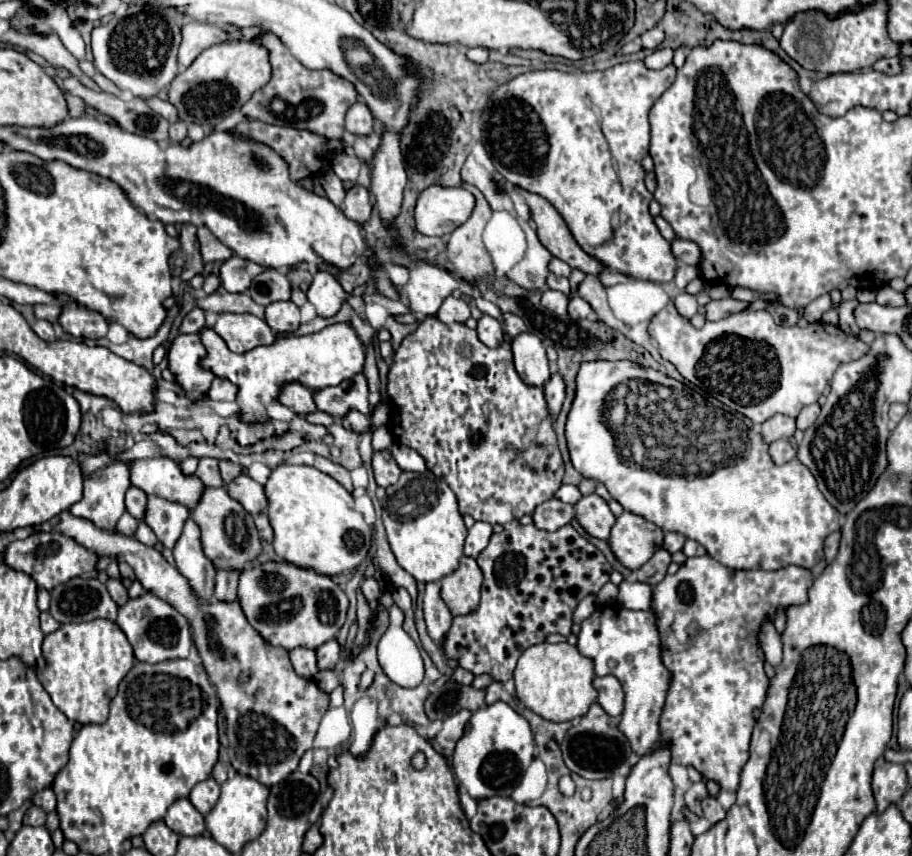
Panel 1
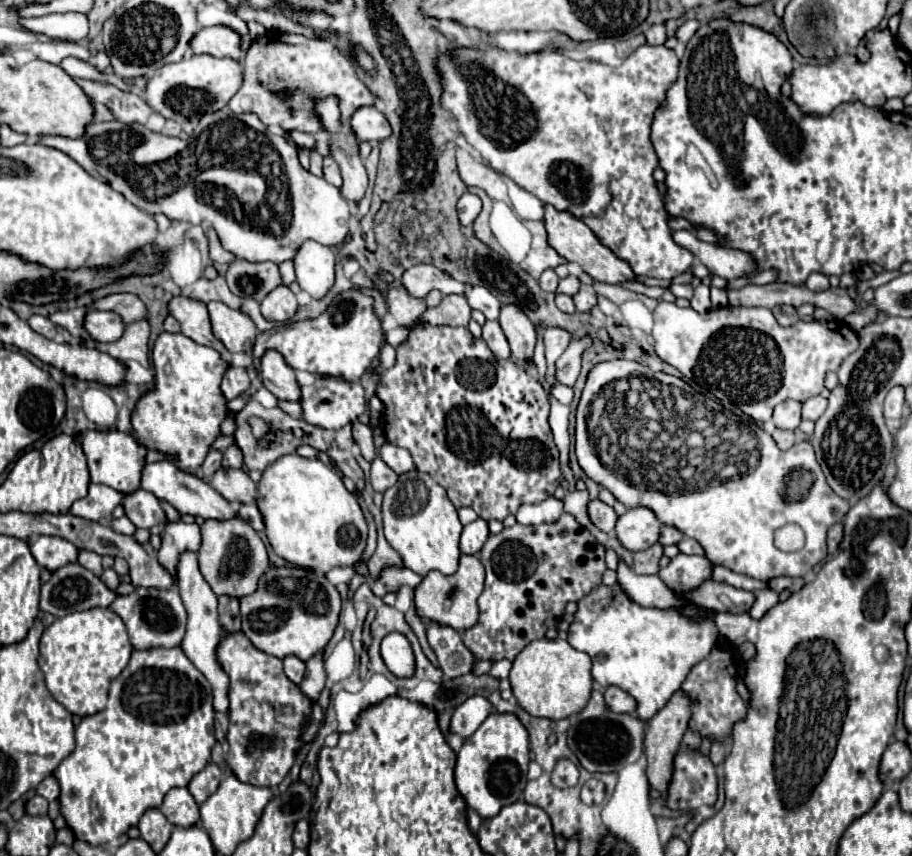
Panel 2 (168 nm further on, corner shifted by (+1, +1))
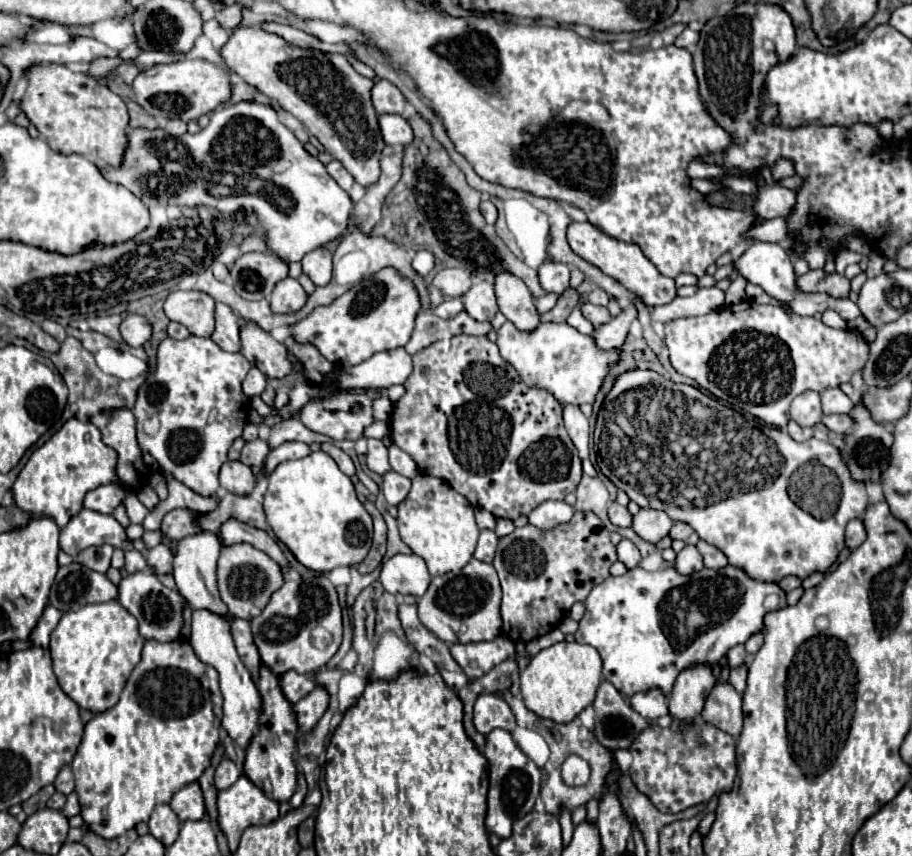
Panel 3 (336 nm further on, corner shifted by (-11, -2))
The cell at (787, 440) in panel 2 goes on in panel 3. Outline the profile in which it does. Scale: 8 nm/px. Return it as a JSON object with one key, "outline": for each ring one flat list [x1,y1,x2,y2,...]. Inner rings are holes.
{"outline":[[788,422,788,434,796,440,796,442,804,442,804,440,808,440,808,438,812,438,814,436,814,430,812,428,802,428,802,426,798,426,796,422]]}

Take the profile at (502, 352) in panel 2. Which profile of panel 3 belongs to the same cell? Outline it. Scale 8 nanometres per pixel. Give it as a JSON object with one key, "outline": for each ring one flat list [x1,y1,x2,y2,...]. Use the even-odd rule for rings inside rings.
{"outline":[[504,322,504,326,498,330,496,344,500,348,502,358,516,368,518,376,528,386,546,388,554,394,554,398,560,404,574,404,574,406,594,402,596,392,608,372,608,366,618,360,618,350,610,352,598,350,592,336,584,336,568,324,540,322,540,326,530,334,516,330,512,322]]}

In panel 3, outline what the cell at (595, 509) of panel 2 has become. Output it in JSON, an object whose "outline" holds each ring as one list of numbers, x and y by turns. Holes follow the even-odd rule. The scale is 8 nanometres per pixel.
{"outline":[[612,502,608,508,608,518,616,526,632,526,632,514,628,512,626,506,620,506,618,502]]}

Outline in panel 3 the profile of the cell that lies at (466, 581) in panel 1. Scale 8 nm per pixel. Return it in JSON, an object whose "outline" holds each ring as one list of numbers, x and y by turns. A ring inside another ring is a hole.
{"outline":[[472,558,460,574,444,574,432,578,426,594,418,600,420,622,444,642,484,642,500,634,500,582,492,564]]}

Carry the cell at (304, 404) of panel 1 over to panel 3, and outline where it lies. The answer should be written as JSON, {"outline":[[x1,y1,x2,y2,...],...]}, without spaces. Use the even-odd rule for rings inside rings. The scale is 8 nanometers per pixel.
{"outline":[[246,322,240,332,242,354,258,366,268,378,280,380,292,374,292,362,288,360,288,350,282,342,274,340,268,332,252,322]]}

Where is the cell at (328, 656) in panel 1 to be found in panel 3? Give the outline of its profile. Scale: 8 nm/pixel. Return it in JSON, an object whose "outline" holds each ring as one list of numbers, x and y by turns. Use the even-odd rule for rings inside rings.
{"outline":[[316,686,310,694,306,694,306,698,302,698,302,702,294,704,294,712,298,714,300,732,306,732,316,726,316,722,322,718,322,714,328,708,328,702,330,702,328,690,324,686]]}

